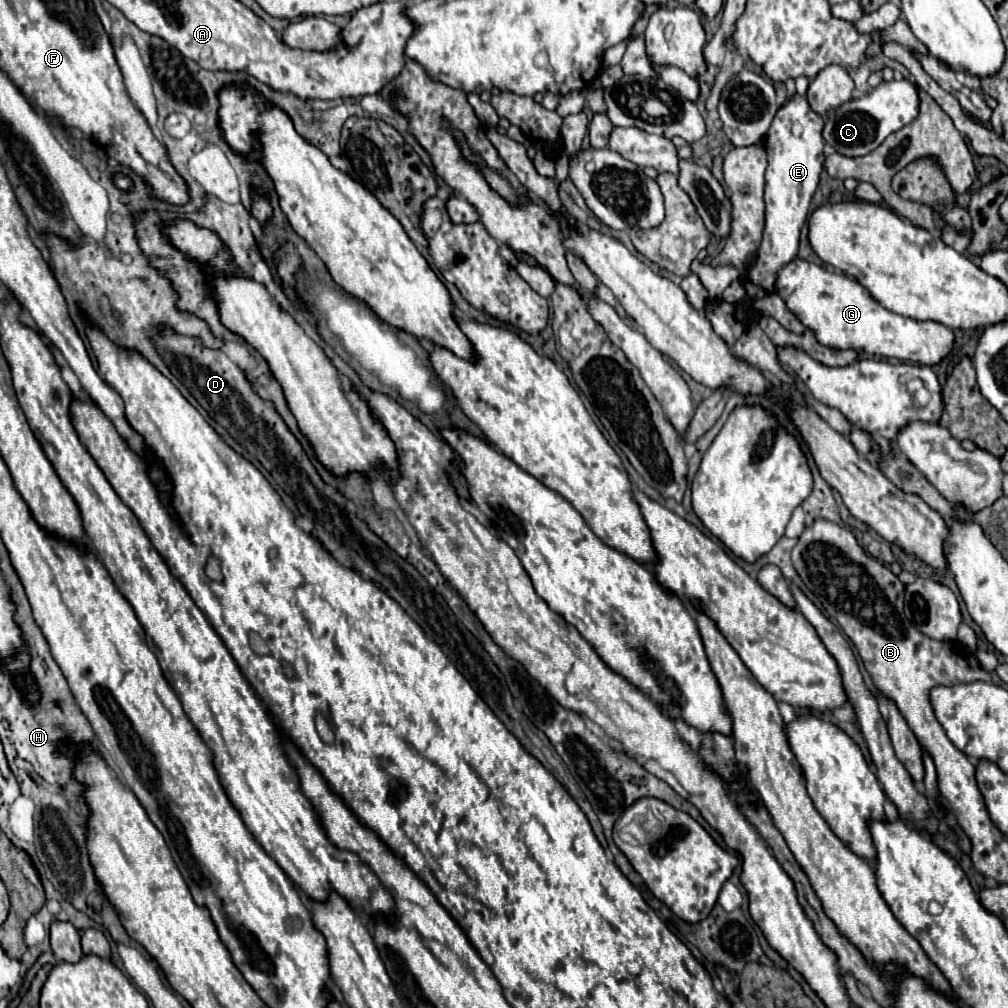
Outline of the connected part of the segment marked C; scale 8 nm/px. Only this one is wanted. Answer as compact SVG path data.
M907 79L883 81L875 89L871 89L871 93L831 109L827 113L823 127L823 141L843 157L863 157L875 151L885 141L885 137L911 123L917 117L917 113L919 113L919 95L915 83Z

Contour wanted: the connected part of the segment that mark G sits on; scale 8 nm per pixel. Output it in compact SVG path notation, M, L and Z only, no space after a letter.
M799 257L777 273L775 293L783 297L789 311L815 333L817 341L831 349L855 349L877 357L895 357L921 365L937 365L953 347L953 333L945 325L901 317L881 307L851 277Z

